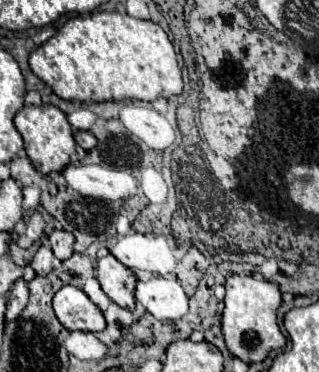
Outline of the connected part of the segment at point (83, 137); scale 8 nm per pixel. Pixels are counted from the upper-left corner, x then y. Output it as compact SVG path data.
M75 132L75 142L83 148L83 150L93 150L97 144L97 138L91 132Z

